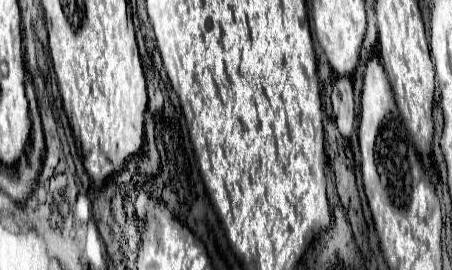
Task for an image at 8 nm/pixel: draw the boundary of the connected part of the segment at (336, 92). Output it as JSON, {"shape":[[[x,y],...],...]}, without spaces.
{"shape":[[[339,76],[335,80],[331,102],[341,136],[351,138],[355,132],[355,100],[353,100],[353,84],[347,76]]]}

